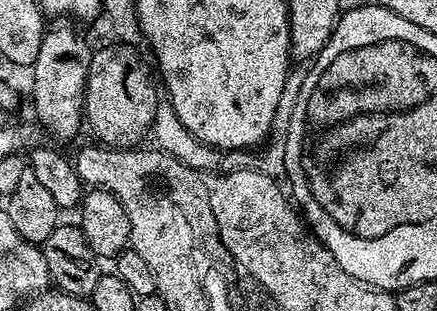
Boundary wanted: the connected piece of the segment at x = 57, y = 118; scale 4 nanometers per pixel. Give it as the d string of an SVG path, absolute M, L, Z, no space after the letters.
M56 22L52 28L45 29L40 42L40 54L36 54L36 62L32 65L34 72L34 112L38 115L37 123L47 128L58 140L70 140L81 128L84 128L84 105L86 103L86 79L90 73L90 57L92 48L77 32L70 22Z

